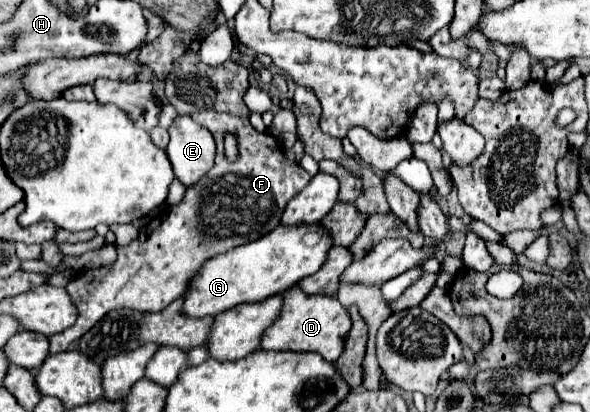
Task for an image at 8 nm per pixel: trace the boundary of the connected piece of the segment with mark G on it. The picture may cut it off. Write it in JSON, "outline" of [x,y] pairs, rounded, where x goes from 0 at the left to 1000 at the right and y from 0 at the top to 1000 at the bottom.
{"outline":[[[473,546],[459,566],[412,600],[398,600],[378,619],[354,629],[331,677],[320,687],[320,706],[310,726],[310,765],[317,769],[364,769],[408,735],[439,735],[463,721],[507,677],[524,672],[544,653],[561,604],[561,575],[544,546],[507,546],[480,551]]]}

